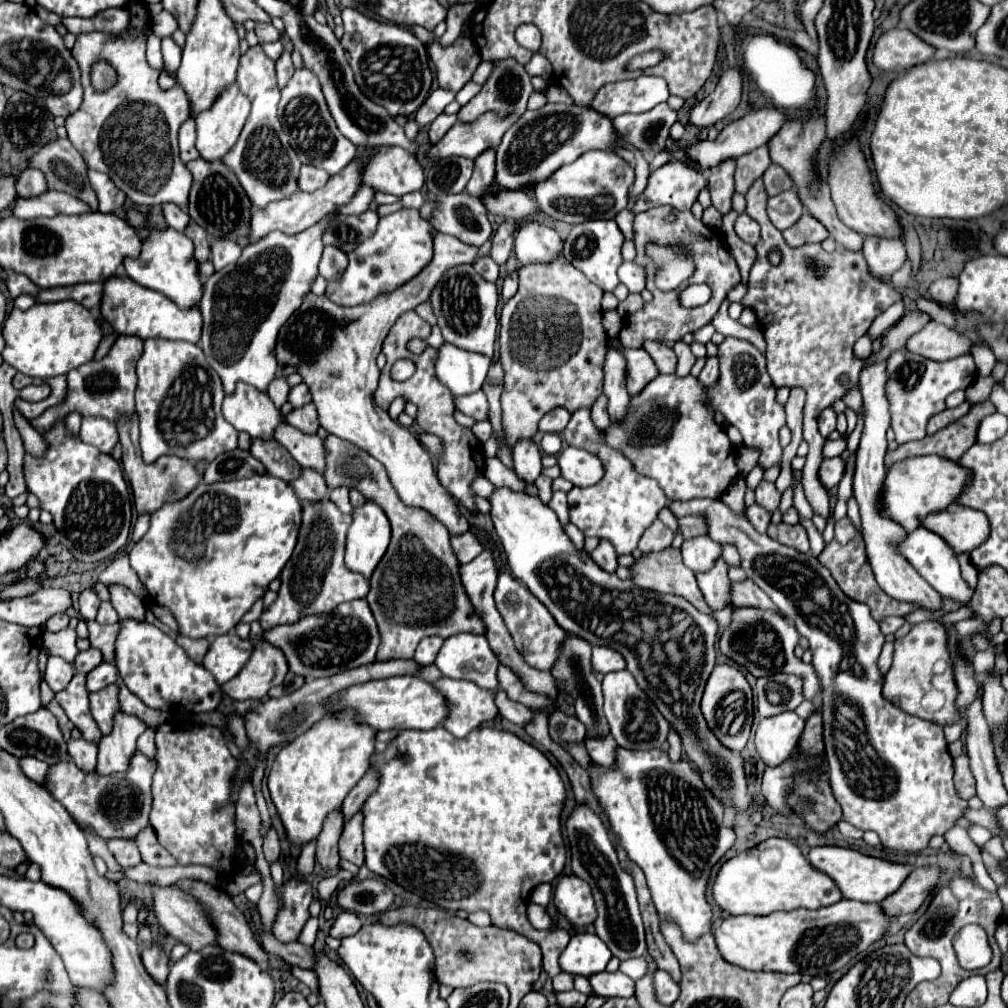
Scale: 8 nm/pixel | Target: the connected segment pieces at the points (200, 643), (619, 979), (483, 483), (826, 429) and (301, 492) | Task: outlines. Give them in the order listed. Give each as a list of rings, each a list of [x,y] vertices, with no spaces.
[[[178,636],[176,638],[176,644],[184,648],[184,652],[198,664],[202,664],[202,658],[210,646],[210,642],[206,638],[200,638],[200,640],[192,640],[192,638],[186,638],[186,636]]]
[[[604,972],[604,974],[594,974],[590,978],[592,990],[598,996],[618,996],[618,998],[630,998],[634,996],[634,980],[630,980],[626,974],[622,972]]]
[[[480,476],[480,478],[476,478],[476,482],[472,484],[474,486],[474,490],[476,490],[476,494],[478,496],[482,496],[482,498],[490,498],[492,496],[492,492],[494,492],[494,486],[488,482],[488,478],[486,476]]]
[[[826,408],[820,414],[818,428],[820,428],[820,434],[824,434],[824,436],[828,436],[832,430],[836,430],[836,410],[834,408]]]
[[[302,470],[300,478],[296,478],[296,482],[292,482],[292,488],[296,490],[298,498],[302,500],[302,504],[314,504],[314,502],[322,502],[328,500],[328,484],[324,480],[324,476],[316,470]]]

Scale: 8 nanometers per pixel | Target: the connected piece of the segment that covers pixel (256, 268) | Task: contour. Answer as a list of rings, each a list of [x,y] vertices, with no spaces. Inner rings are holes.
[[[360,184],[360,190],[352,196],[352,200],[344,206],[338,206],[334,212],[330,212],[326,218],[322,218],[318,224],[312,228],[296,234],[296,236],[286,236],[282,232],[272,232],[268,238],[262,238],[260,242],[246,246],[242,250],[242,256],[236,264],[226,266],[218,272],[214,272],[206,284],[204,284],[204,296],[200,300],[200,314],[202,314],[202,350],[204,356],[208,358],[208,364],[218,372],[224,384],[224,394],[232,394],[236,390],[238,382],[246,382],[254,386],[260,392],[266,392],[270,382],[276,378],[278,372],[278,360],[276,360],[276,340],[280,328],[286,324],[286,320],[302,306],[302,300],[306,294],[310,294],[312,282],[318,276],[318,262],[324,250],[322,236],[328,228],[328,222],[332,216],[338,214],[362,214],[370,208],[374,202],[376,190],[372,186]]]

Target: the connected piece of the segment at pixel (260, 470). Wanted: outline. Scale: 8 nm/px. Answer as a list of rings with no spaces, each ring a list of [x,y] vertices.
[[[236,448],[236,450],[230,450],[230,452],[224,452],[224,454],[216,456],[206,466],[204,482],[206,484],[228,482],[228,480],[248,478],[252,474],[266,474],[266,468],[250,452]]]

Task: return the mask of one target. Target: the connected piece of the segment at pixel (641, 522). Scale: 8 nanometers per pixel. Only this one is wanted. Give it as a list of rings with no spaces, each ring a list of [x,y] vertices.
[[[580,408],[572,414],[564,430],[564,440],[576,448],[588,448],[604,462],[606,468],[606,478],[602,478],[596,486],[572,488],[568,492],[570,522],[574,522],[584,536],[608,538],[618,554],[632,554],[642,532],[658,518],[658,512],[668,506],[664,492],[660,490],[656,480],[636,474],[636,470],[632,470],[632,464],[628,464],[628,458],[616,454],[614,450],[608,450],[608,446],[600,442],[600,434],[596,434],[596,426],[590,418],[590,408]]]

